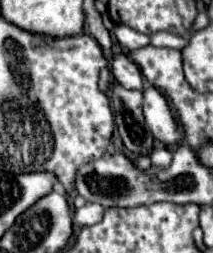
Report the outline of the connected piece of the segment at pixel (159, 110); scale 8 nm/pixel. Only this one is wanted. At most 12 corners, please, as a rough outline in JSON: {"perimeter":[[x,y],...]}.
{"perimeter":[[144,89],[144,117],[152,135],[164,143],[180,141],[164,95]]}

